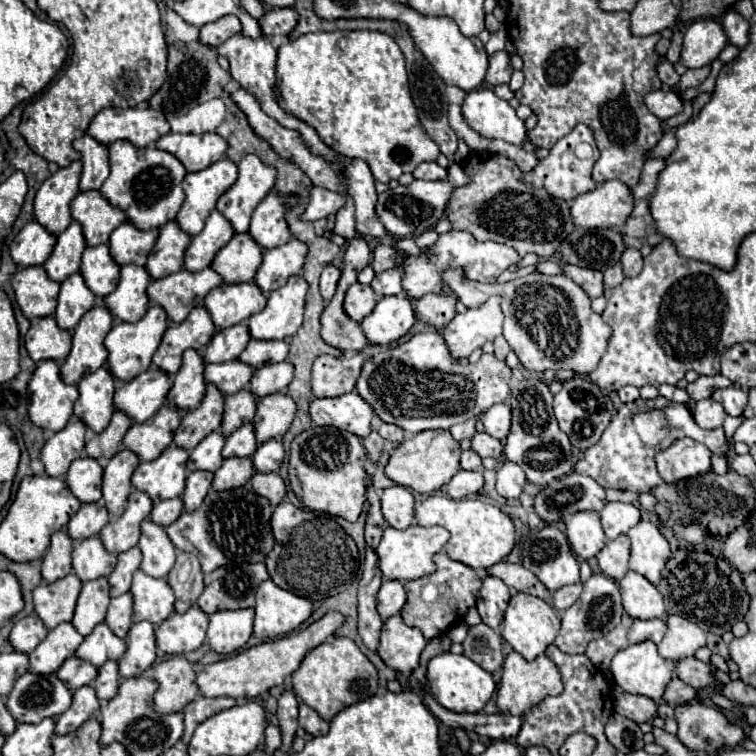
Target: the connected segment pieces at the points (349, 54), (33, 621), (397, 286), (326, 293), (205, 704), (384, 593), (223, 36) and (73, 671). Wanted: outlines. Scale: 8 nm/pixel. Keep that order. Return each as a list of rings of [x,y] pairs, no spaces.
[[[332,31],[308,33],[278,49],[278,103],[298,119],[310,123],[322,141],[346,157],[364,159],[378,181],[388,183],[402,173],[412,173],[422,161],[436,161],[440,155],[438,145],[426,135],[418,121],[416,105],[410,97],[406,61],[394,39],[380,31]]]
[[[30,615],[20,619],[12,633],[10,633],[10,643],[16,651],[26,651],[32,653],[36,649],[36,645],[48,635],[48,627],[44,625],[44,621],[38,615]]]
[[[396,267],[378,273],[370,285],[372,285],[372,289],[376,291],[378,297],[400,295],[400,293],[404,291],[404,289],[402,289],[402,273],[400,273],[400,269],[396,269]]]
[[[328,265],[324,271],[322,271],[322,277],[320,277],[320,293],[326,301],[330,301],[334,297],[334,291],[336,291],[336,285],[338,285],[338,279],[340,279],[340,269],[336,265]]]
[[[198,695],[192,703],[188,703],[182,711],[184,711],[184,735],[182,735],[182,741],[188,743],[194,729],[206,721],[208,717],[224,711],[224,709],[230,709],[236,705],[236,699],[232,697],[216,697],[216,699],[210,699],[210,697],[204,697],[204,695]]]
[[[386,579],[378,591],[378,597],[376,597],[380,617],[388,619],[392,615],[398,615],[400,609],[404,607],[404,603],[406,603],[404,585],[396,579]]]
[[[224,15],[218,21],[212,21],[200,29],[200,41],[204,45],[216,47],[240,31],[242,31],[242,25],[240,25],[238,17],[236,15]]]
[[[72,655],[64,661],[56,675],[66,683],[66,687],[70,687],[70,691],[76,691],[82,685],[90,685],[98,677],[98,669],[92,663]]]

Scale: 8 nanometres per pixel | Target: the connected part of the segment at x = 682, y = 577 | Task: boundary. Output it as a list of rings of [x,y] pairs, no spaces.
[[[682,547],[674,549],[656,587],[666,601],[668,613],[682,615],[714,635],[724,635],[736,621],[744,621],[744,615],[750,609],[750,595],[744,587],[742,573],[732,567],[730,561],[710,553],[686,551]]]

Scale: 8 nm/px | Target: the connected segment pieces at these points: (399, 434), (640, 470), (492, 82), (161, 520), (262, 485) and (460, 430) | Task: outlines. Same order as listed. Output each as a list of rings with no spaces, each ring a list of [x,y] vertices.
[[[380,423],[378,425],[378,433],[380,433],[382,439],[396,441],[396,443],[402,443],[404,437],[406,437],[406,433],[398,425],[390,425],[390,423]]]
[[[662,397],[648,403],[644,399],[638,399],[628,407],[622,405],[612,417],[608,429],[602,433],[600,443],[584,451],[584,459],[576,463],[576,473],[590,475],[604,489],[614,487],[614,489],[636,491],[636,493],[652,493],[654,487],[664,483],[656,471],[654,455],[678,439],[690,437],[704,443],[716,455],[724,455],[724,457],[730,455],[730,445],[722,427],[712,431],[700,429],[694,423],[692,413],[684,403],[672,403],[666,407],[666,403],[660,399]]]
[[[498,51],[490,57],[490,65],[486,71],[484,81],[490,87],[502,85],[502,83],[510,83],[510,75],[512,75],[512,65],[510,65],[510,57],[506,51]]]
[[[176,497],[176,499],[164,499],[164,501],[160,501],[160,503],[154,505],[154,509],[150,513],[150,519],[154,523],[166,527],[166,525],[174,523],[174,519],[178,519],[178,515],[182,513],[182,509],[184,509],[184,503],[182,503],[180,497]]]
[[[254,473],[250,483],[258,495],[266,495],[270,499],[272,507],[286,497],[286,483],[278,473]]]
[[[472,417],[472,419],[468,419],[466,423],[458,423],[458,425],[450,427],[450,433],[452,433],[458,441],[470,439],[470,437],[474,437],[474,433],[476,433],[476,421],[478,421],[478,417]]]

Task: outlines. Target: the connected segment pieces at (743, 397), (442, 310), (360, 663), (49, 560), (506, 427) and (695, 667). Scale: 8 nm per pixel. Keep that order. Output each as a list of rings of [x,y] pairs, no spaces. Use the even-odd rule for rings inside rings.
[[[726,387],[726,389],[714,391],[712,399],[718,399],[718,403],[722,403],[724,411],[728,415],[738,417],[744,413],[744,409],[748,405],[748,391],[742,387]]]
[[[442,285],[438,293],[428,293],[418,299],[416,315],[420,315],[420,321],[424,325],[442,329],[456,315],[456,303],[458,299],[454,297],[454,291],[448,285]]]
[[[336,637],[334,641],[326,641],[314,647],[302,659],[298,671],[292,673],[292,683],[298,699],[308,707],[312,707],[314,711],[318,711],[318,715],[322,715],[322,719],[326,721],[330,721],[344,707],[362,701],[366,695],[370,697],[378,693],[376,667],[358,649],[358,645],[346,637]],[[358,681],[362,683],[360,691],[358,691]]]
[[[56,531],[52,535],[52,543],[42,559],[42,577],[46,583],[62,579],[72,571],[72,549],[74,541],[66,531]]]
[[[498,403],[494,407],[490,407],[484,415],[482,415],[482,423],[486,427],[486,433],[504,441],[506,435],[510,433],[510,405],[508,403]]]
[[[696,657],[678,661],[676,663],[676,675],[684,683],[690,683],[694,689],[704,689],[704,687],[712,685],[712,667],[708,663],[698,661]]]

